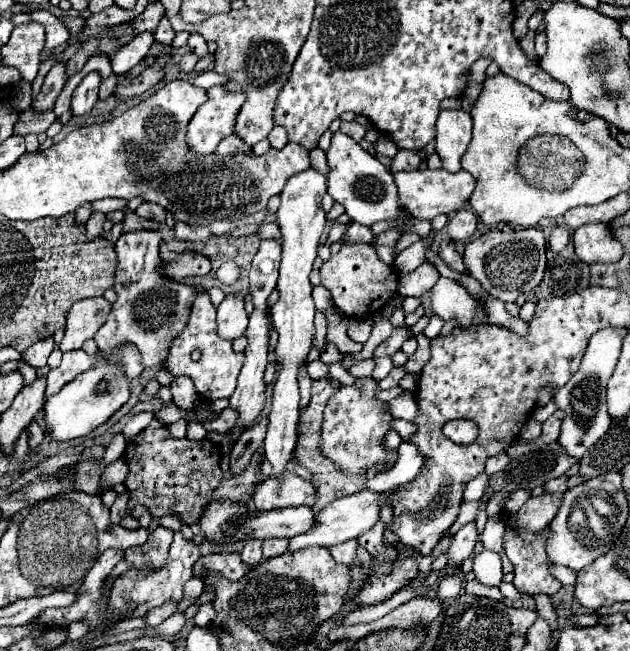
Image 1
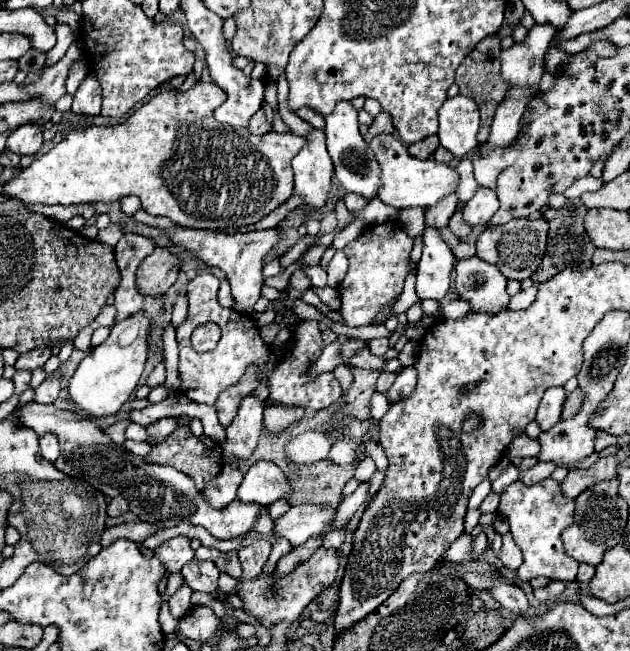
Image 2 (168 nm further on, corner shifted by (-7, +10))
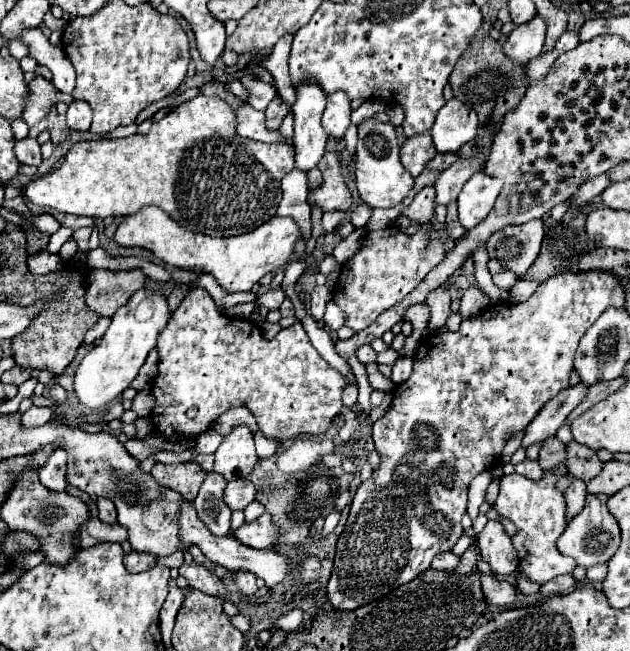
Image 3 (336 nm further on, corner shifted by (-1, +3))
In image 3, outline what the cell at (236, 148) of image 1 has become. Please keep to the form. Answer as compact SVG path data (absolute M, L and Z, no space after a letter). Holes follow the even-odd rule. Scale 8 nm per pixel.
M274 97L270 101L270 105L266 107L266 127L268 129L278 129L288 113L290 113L288 103L284 99L280 99L280 97Z

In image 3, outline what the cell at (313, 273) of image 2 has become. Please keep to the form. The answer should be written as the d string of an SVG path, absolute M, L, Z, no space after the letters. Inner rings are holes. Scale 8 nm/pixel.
M318 285L314 291L312 291L312 295L310 295L310 311L312 311L312 317L316 319L316 321L322 321L322 317L324 317L324 309L326 309L326 303L330 301L330 291L328 291L328 287L326 285Z

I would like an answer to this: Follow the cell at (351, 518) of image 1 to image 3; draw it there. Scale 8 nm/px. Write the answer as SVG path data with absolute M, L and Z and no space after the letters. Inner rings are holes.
M262 513L256 521L244 523L242 527L238 527L234 531L234 537L242 545L248 545L248 547L254 547L254 549L268 549L276 543L278 529L270 521L270 513Z

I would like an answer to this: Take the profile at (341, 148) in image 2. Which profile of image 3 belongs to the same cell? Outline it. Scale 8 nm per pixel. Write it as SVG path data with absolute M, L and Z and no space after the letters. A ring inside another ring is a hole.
M336 91L336 93L330 93L328 95L328 107L324 111L324 117L322 117L322 125L326 129L328 135L340 139L344 137L348 125L350 125L350 99L344 91Z

